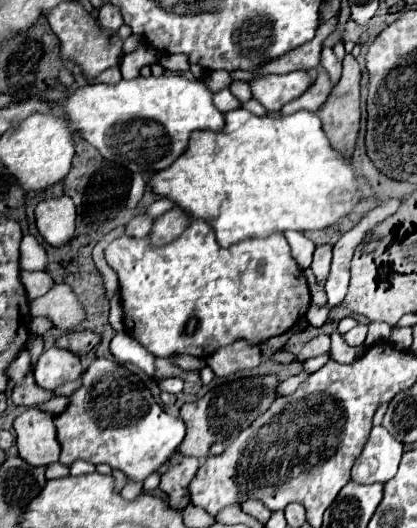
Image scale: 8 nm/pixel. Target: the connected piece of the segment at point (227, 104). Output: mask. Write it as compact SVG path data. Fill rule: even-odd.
M221 90L221 92L217 92L217 94L213 96L213 102L215 102L215 106L217 106L221 112L229 112L229 110L241 106L239 100L237 100L235 96L229 94L229 90Z

